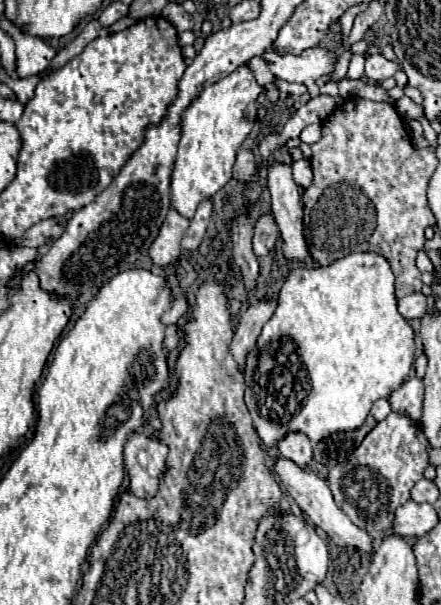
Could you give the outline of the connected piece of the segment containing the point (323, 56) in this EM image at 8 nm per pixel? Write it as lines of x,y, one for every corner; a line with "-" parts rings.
270,47
260,57
268,65
270,73
274,73
276,77
282,77
286,81
298,79
298,81
306,83
308,91
310,91
310,97
318,97
320,95
314,79
324,75
324,73
332,73
334,71
328,51
320,49
320,47
306,49
300,55
290,55
290,53
276,51
274,47

